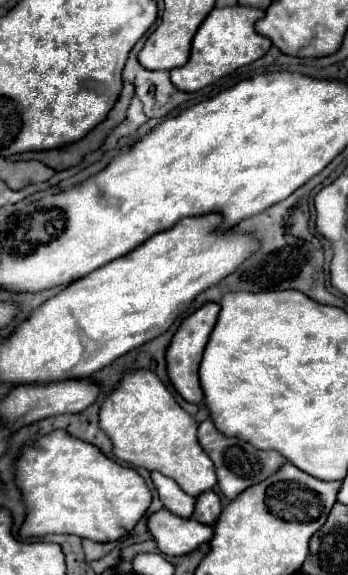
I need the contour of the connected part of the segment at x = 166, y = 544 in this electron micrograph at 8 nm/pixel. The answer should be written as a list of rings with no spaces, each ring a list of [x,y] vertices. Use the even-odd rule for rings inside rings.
[[[168,509],[150,515],[148,529],[164,555],[188,555],[212,537],[212,527],[200,525],[194,519],[182,519]]]

